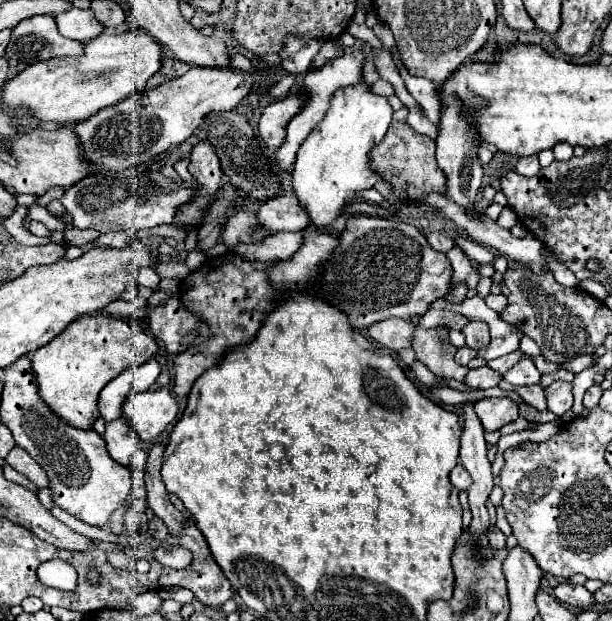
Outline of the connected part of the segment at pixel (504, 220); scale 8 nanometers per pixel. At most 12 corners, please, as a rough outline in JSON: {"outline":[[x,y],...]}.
{"outline":[[511,208],[501,212],[497,224],[511,230],[519,218]]}

